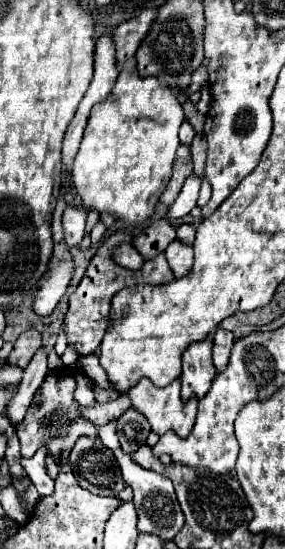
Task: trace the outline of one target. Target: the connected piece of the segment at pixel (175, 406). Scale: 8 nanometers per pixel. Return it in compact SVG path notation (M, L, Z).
M141 379L127 395L133 401L133 407L147 417L153 433L165 435L167 431L175 431L179 437L187 437L195 425L197 399L183 401L179 391L179 379L163 389L153 387L149 379Z

